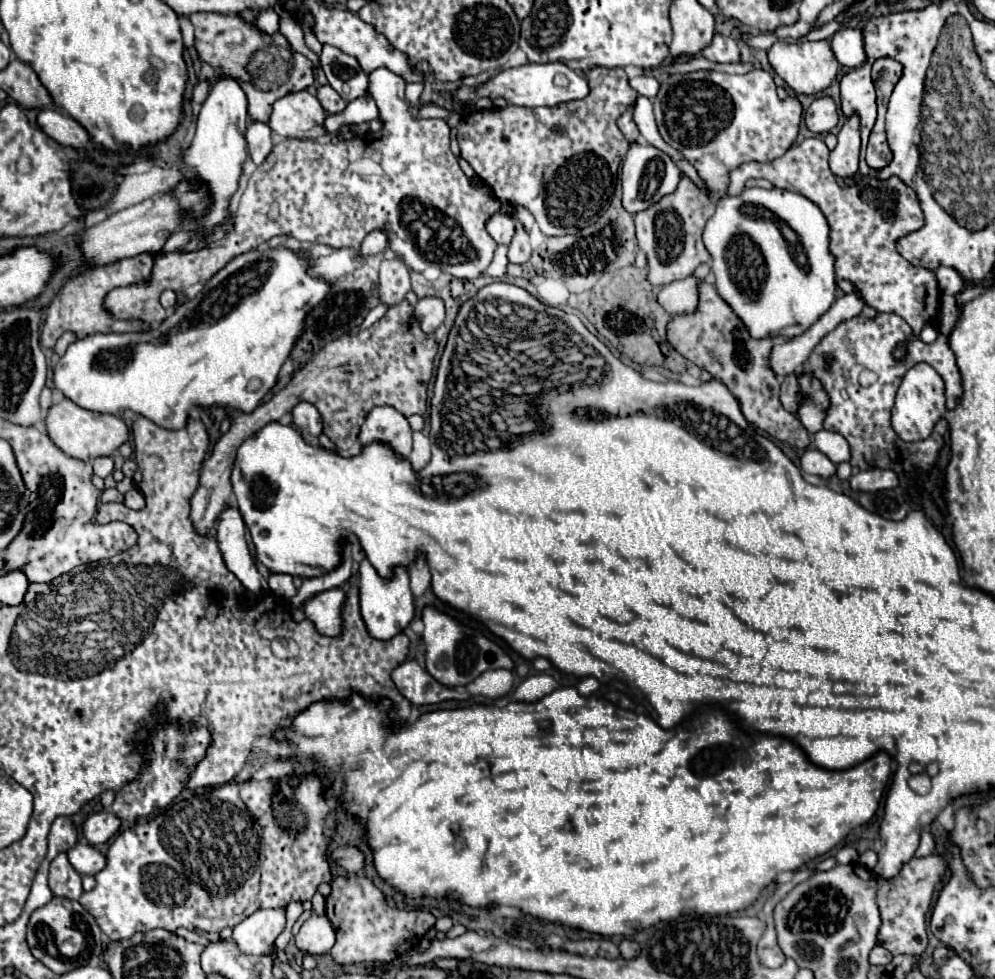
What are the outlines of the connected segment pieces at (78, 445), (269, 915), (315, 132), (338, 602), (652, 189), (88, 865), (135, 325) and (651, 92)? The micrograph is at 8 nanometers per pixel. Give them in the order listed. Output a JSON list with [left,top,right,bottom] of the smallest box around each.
[[46,398,130,462],[232,908,284,954],[268,90,326,138],[302,588,344,636],[622,144,680,214],[68,842,106,876],[42,254,154,348],[630,74,660,98]]

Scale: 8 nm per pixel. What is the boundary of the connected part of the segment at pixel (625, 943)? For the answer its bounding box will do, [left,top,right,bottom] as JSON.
[620,938,640,960]

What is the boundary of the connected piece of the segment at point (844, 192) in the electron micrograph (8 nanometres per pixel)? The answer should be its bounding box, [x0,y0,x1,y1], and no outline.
[728,138,940,336]

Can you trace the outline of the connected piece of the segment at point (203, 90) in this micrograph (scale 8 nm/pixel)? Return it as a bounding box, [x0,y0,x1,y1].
[191,80,210,120]

